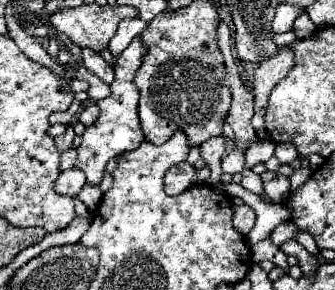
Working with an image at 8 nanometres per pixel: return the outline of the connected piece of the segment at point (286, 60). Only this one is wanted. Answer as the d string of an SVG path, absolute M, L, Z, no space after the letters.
M278 46L278 54L274 58L268 58L266 62L260 62L254 74L254 118L252 126L256 132L264 128L264 114L266 114L266 100L270 90L286 78L286 74L292 70L294 54L288 46Z

